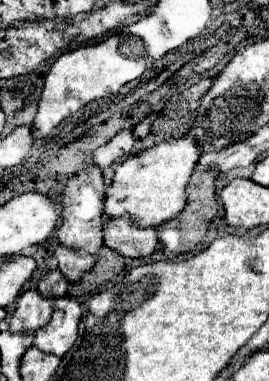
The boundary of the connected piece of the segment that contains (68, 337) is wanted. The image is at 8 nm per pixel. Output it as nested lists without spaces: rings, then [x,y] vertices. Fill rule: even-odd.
[[[59,297],[55,299],[55,311],[51,321],[35,333],[35,347],[63,357],[77,339],[77,327],[81,321],[83,309],[73,297]]]

